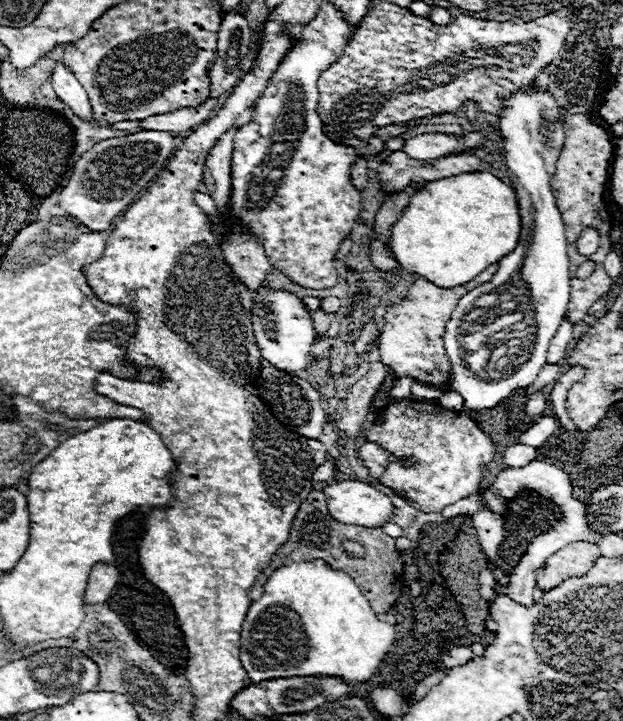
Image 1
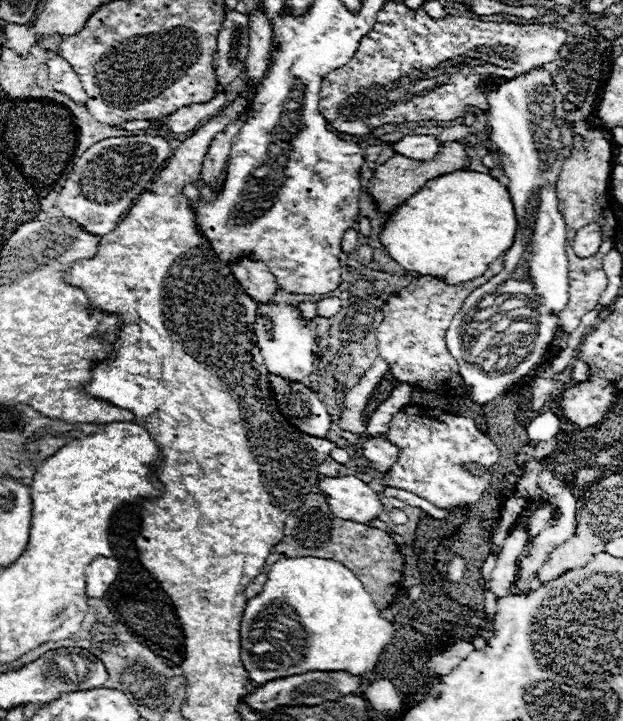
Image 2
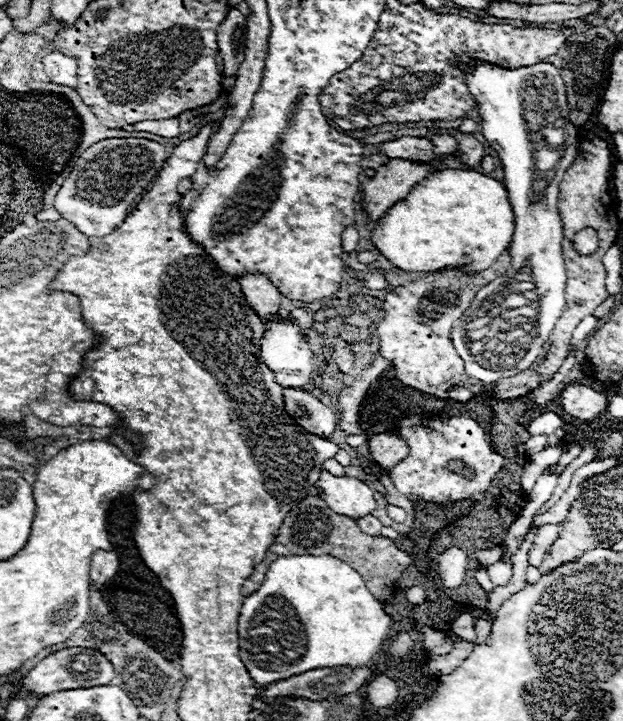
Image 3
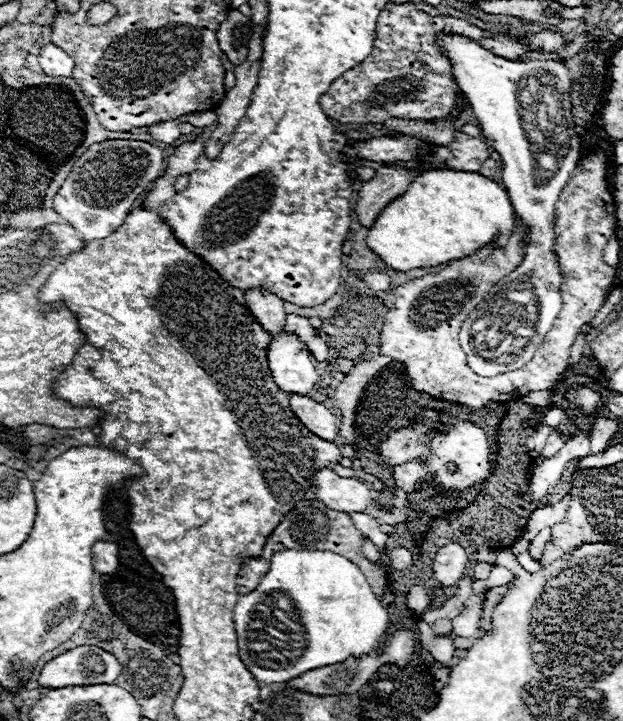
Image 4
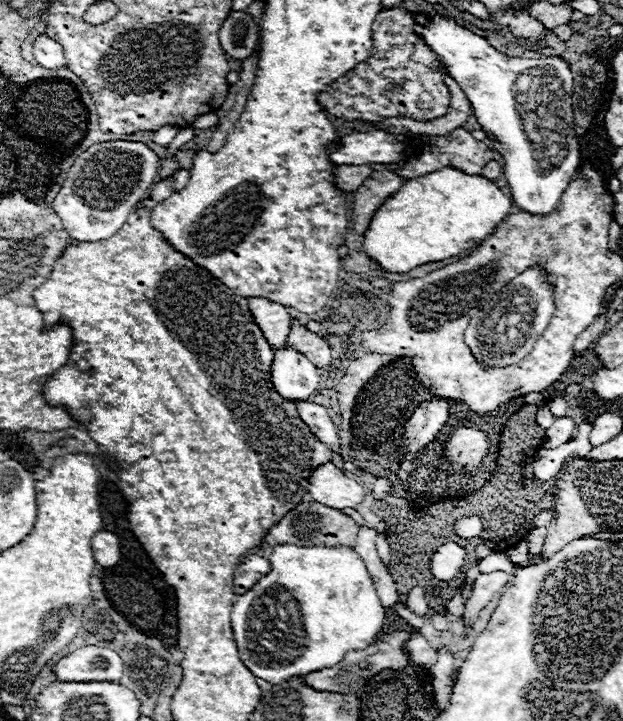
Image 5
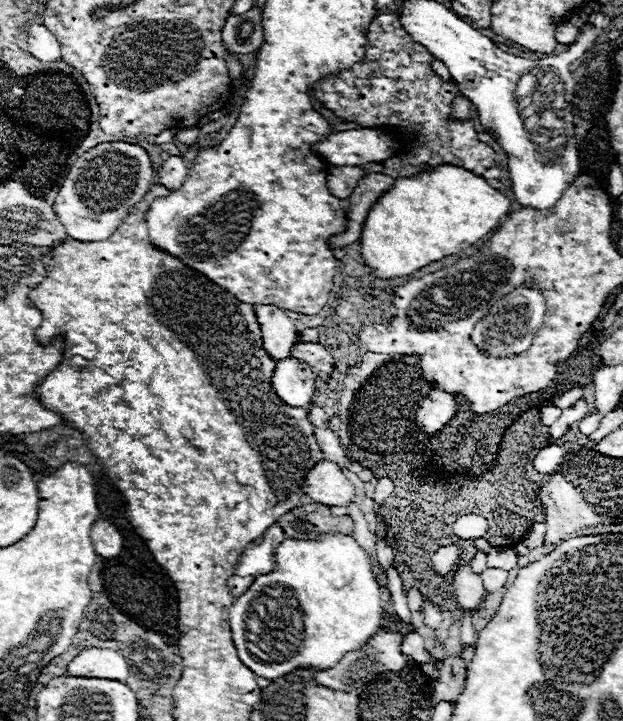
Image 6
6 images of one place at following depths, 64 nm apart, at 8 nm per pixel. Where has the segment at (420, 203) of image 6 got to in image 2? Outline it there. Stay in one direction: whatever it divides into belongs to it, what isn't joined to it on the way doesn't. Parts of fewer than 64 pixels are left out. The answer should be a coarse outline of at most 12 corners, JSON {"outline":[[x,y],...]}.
{"outline":[[460,170],[398,206],[406,272],[474,280],[512,248],[508,188]]}

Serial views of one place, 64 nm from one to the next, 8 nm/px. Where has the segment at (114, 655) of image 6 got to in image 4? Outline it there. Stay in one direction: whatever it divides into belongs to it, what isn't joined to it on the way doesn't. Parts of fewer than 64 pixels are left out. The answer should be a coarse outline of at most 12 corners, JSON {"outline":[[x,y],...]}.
{"outline":[[78,646],[50,662],[40,688],[108,684],[118,660],[102,648]]}

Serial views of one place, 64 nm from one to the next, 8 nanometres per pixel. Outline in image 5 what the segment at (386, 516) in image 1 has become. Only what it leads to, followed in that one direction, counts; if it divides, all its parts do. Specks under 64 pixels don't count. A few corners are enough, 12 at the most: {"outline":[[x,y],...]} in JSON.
{"outline":[[330,462],[312,472],[308,492],[334,510],[356,508],[364,488]]}

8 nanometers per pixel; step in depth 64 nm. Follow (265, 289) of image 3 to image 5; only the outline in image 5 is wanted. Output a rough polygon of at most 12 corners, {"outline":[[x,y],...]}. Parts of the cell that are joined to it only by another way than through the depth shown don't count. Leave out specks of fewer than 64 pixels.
{"outline":[[248,298],[254,322],[274,350],[290,332],[286,306]]}

